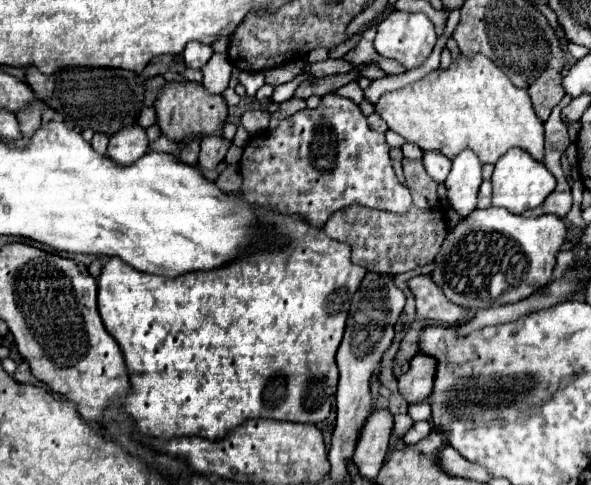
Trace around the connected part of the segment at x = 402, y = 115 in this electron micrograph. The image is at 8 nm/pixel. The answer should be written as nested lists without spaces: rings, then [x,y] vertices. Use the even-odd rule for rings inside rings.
[[[458,54],[458,62],[452,60],[448,68],[438,68],[418,82],[382,94],[374,108],[392,132],[418,144],[422,150],[440,150],[448,158],[454,158],[464,148],[472,148],[482,164],[496,164],[496,160],[512,146],[530,152],[536,160],[542,160],[544,156],[544,124],[538,116],[534,116],[528,94],[522,88],[516,88],[510,78],[484,54],[474,54],[470,58]]]

